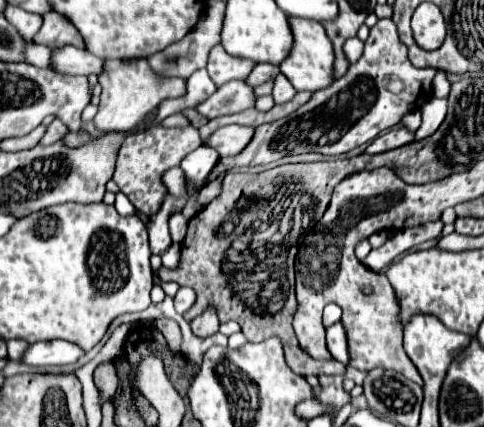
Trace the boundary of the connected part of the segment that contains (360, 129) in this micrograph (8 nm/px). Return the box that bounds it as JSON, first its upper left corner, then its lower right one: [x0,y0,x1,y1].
[205,19,437,183]

